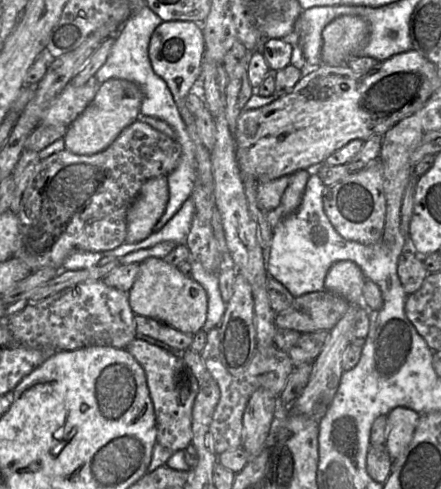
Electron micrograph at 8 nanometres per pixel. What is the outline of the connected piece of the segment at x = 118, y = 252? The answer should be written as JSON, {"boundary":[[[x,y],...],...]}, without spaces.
{"boundary":[[[189,197],[159,231],[153,231],[150,236],[137,243],[124,242],[115,249],[104,251],[104,255],[109,254],[110,257],[121,258],[128,253],[151,248],[161,242],[173,242],[176,245],[184,244],[190,231],[195,211],[193,200]]]}

